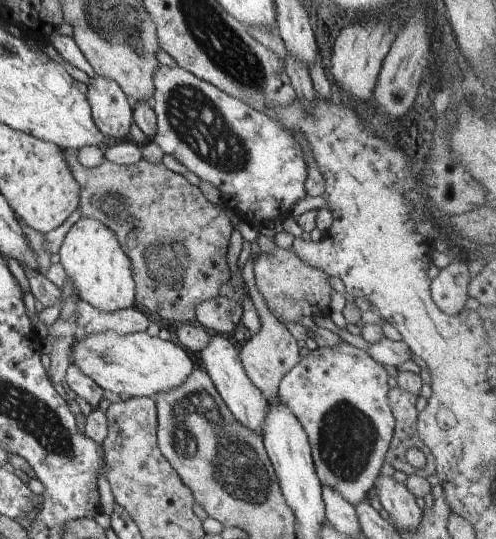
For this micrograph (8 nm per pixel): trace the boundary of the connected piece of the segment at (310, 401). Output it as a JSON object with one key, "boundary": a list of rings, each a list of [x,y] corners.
{"boundary":[[[347,342],[339,347],[325,347],[317,348],[314,351],[310,351],[307,357],[301,358],[301,361],[291,371],[287,372],[287,375],[283,377],[278,389],[279,401],[291,409],[291,413],[295,414],[295,417],[299,419],[299,423],[303,425],[311,445],[312,458],[315,464],[316,473],[322,483],[322,485],[329,485],[331,489],[335,489],[345,501],[355,506],[359,501],[367,499],[367,495],[371,488],[374,486],[376,478],[380,474],[381,467],[383,467],[385,457],[389,451],[391,441],[393,441],[395,431],[395,417],[391,411],[391,407],[388,401],[388,391],[390,390],[387,384],[387,371],[382,364],[377,363],[367,351],[362,348],[358,348],[348,344]]]}

